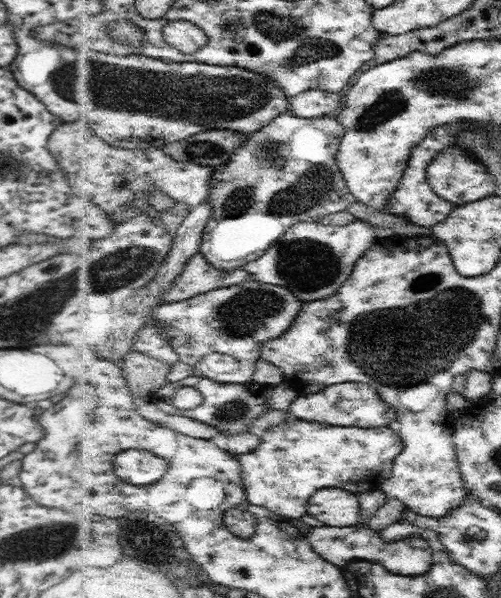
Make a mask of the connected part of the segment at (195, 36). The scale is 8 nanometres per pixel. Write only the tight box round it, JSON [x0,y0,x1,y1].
[165,19,209,54]

